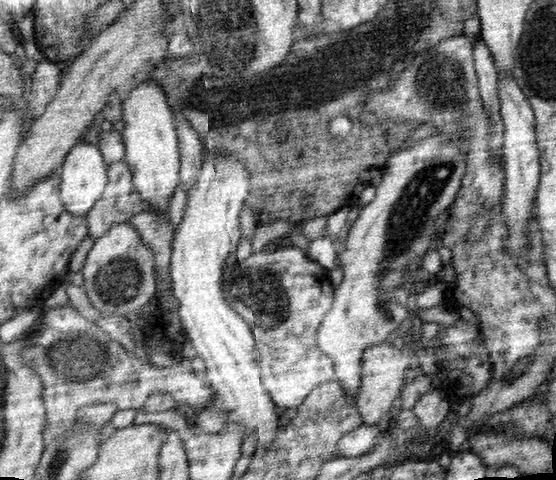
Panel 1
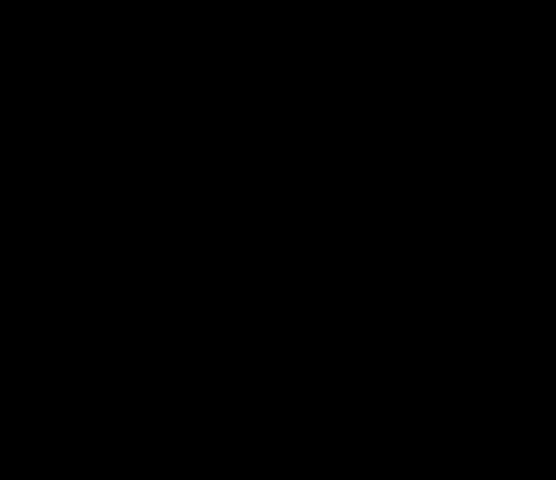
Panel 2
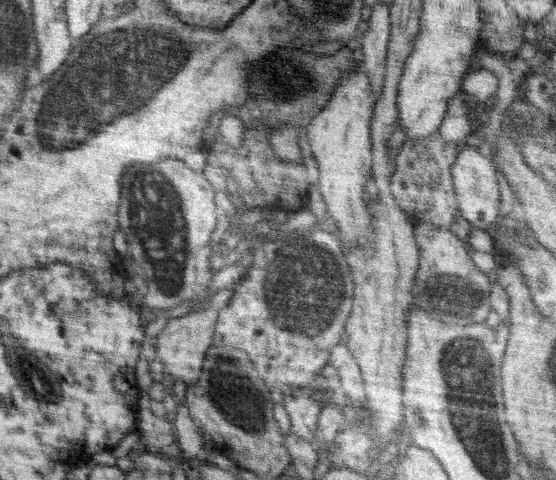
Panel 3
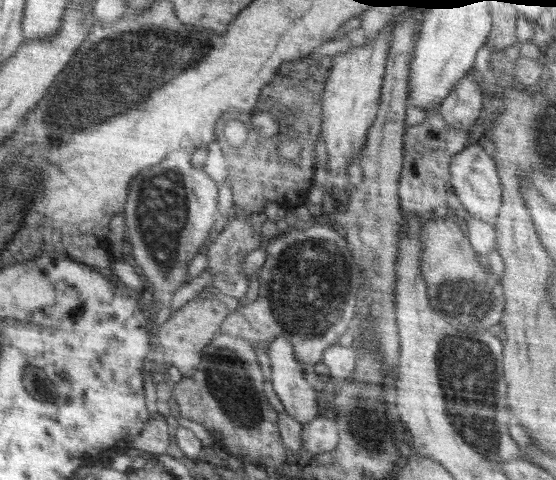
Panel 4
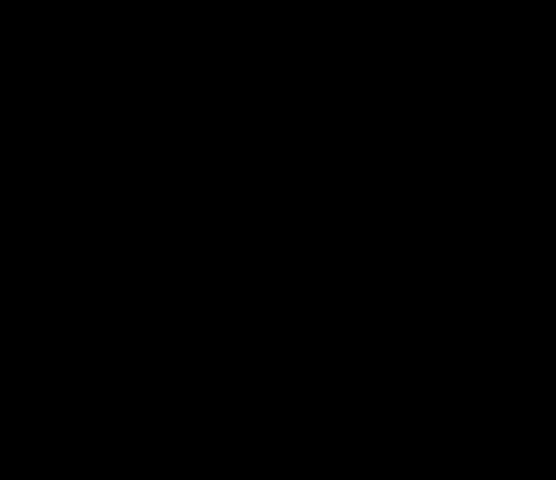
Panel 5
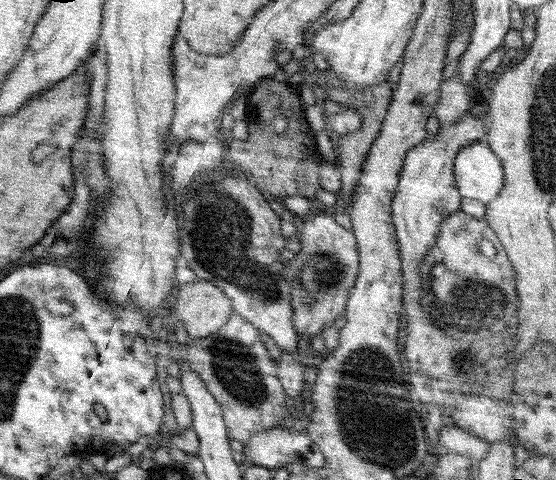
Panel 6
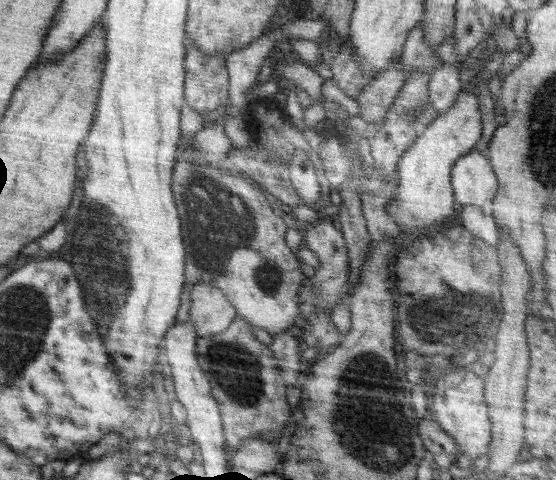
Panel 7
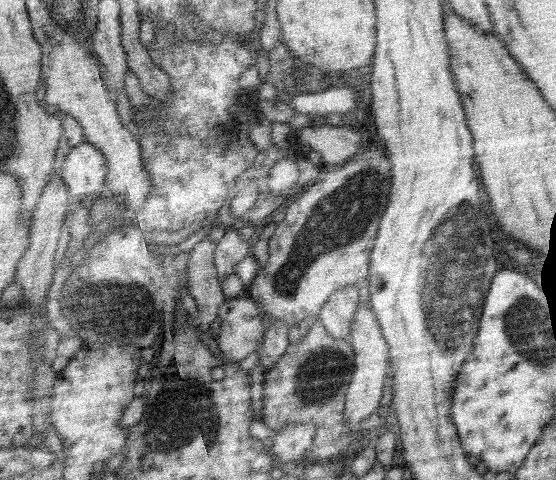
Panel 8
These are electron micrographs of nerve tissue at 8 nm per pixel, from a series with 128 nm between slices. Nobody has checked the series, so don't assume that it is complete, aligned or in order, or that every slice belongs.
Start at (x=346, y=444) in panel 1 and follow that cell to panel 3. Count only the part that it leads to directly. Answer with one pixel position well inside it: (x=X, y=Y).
(x=190, y=438)

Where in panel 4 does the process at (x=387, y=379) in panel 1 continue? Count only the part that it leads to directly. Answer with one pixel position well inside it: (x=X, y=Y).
(x=188, y=331)

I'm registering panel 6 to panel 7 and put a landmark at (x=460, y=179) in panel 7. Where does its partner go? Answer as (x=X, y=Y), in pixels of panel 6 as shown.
(x=463, y=172)

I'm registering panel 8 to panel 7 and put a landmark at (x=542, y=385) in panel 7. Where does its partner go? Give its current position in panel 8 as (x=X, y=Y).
(x=10, y=374)

